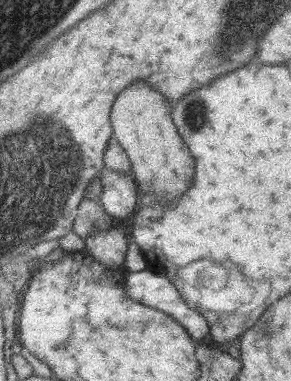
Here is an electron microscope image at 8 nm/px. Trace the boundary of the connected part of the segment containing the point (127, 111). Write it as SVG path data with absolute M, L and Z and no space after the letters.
M134 81L130 83L114 101L112 105L112 129L113 136L127 153L131 163L131 175L141 192L150 192L150 195L160 198L160 200L172 199L176 195L182 195L184 189L188 187L188 177L192 183L194 177L194 159L188 151L188 147L182 143L182 137L176 129L176 125L170 119L170 103L162 93L152 89L146 81Z

